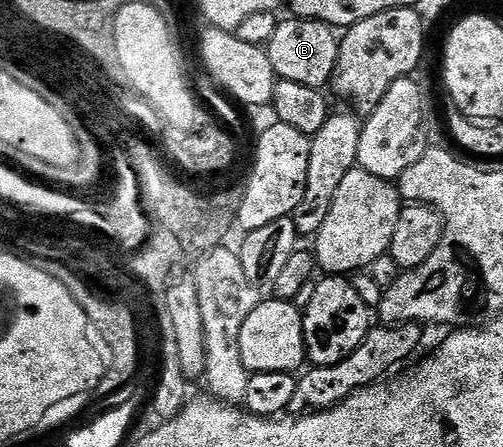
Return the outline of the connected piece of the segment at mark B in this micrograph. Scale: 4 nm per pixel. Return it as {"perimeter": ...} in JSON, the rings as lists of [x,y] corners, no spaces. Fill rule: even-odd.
{"perimeter":[[[280,19],[273,38],[269,38],[265,46],[269,62],[273,62],[276,77],[279,80],[297,82],[301,86],[326,89],[335,77],[335,67],[339,61],[340,33],[320,20],[290,19]]]}

